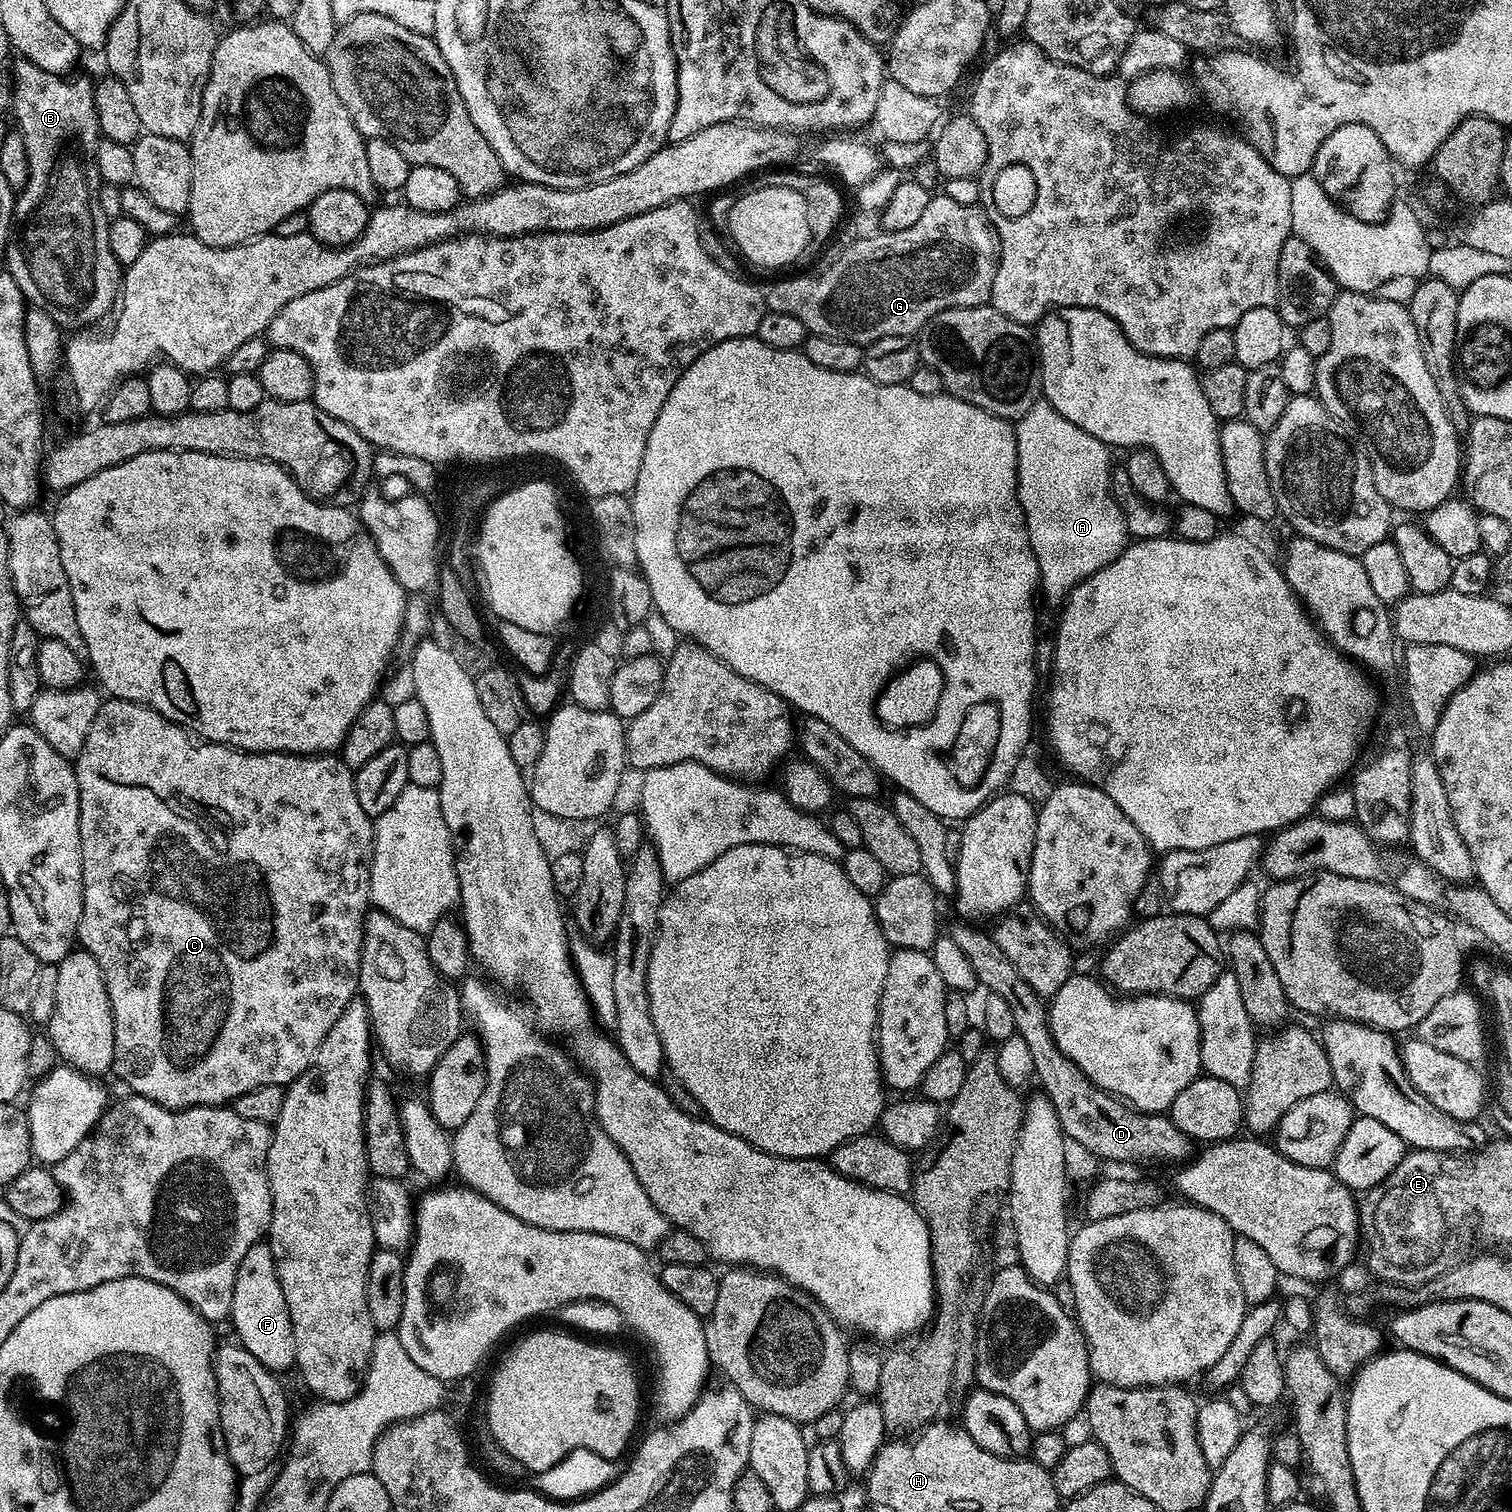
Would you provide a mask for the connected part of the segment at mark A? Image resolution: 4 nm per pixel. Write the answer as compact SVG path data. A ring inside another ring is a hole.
M1043 398L1037 400L1034 406L1030 406L1027 414L1020 420L1015 421L1014 427L1016 429L1016 496L1020 499L1020 509L1024 511L1024 522L1028 526L1030 546L1034 558L1038 562L1038 570L1040 571L1039 591L1042 593L1043 599L1045 596L1050 603L1060 606L1068 599L1076 585L1093 576L1098 570L1105 568L1110 562L1114 562L1114 558L1122 555L1129 543L1130 537L1126 530L1124 512L1120 508L1120 503L1116 500L1116 495L1112 492L1114 461L1112 461L1111 454L1113 455L1113 453L1110 451L1109 445L1104 444L1098 438L1094 438L1094 434L1086 434L1086 430L1074 426L1074 422L1066 422L1066 418L1062 418L1062 414L1058 414L1058 410L1054 410L1054 406L1050 406L1047 400Z

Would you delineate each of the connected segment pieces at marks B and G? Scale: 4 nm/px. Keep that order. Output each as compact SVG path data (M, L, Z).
M23 58L17 59L15 62L17 63L16 69L11 69L10 72L12 78L12 106L10 112L13 117L16 115L16 124L14 124L14 128L15 131L19 132L20 137L22 138L22 142L24 143L24 149L26 150L26 158L28 159L28 181L24 183L23 188L19 189L18 195L15 197L14 200L14 207L12 210L12 231L8 237L8 251L6 253L6 259L8 259L8 264L6 264L6 270L9 274L12 275L12 277L14 278L14 282L18 282L18 286L22 290L22 294L24 295L25 301L27 301L27 303L31 305L31 307L46 310L46 314L50 314L50 318L54 318L56 320L56 323L60 325L61 329L84 330L87 329L89 326L99 325L96 323L98 323L99 320L102 319L108 311L110 311L109 313L113 311L114 305L117 303L118 297L122 291L122 265L120 265L120 263L118 262L118 258L114 258L114 250L110 250L110 238L108 237L108 225L110 223L110 220L106 216L106 214L102 212L102 206L99 205L99 198L97 196L98 177L96 174L96 162L94 157L96 155L96 145L100 143L102 137L100 134L100 127L98 126L98 118L96 117L96 111L94 110L94 98L92 97L93 81L91 79L83 80L82 77L76 75L73 75L71 78L69 78L68 76L50 74L46 70L42 70L38 66L34 66L34 62L30 62L29 60L25 60Z
M936 194L933 195L931 202L926 206L922 218L918 218L918 222L914 222L914 226L897 232L880 230L877 233L877 236L864 236L861 240L854 241L825 272L820 272L817 276L788 276L785 280L776 280L772 285L767 285L767 307L778 314L791 314L794 318L798 318L798 322L802 322L802 326L806 326L811 335L829 336L830 338L838 338L846 342L867 346L873 344L875 340L890 338L891 336L915 337L923 328L925 322L930 318L934 318L934 314L942 314L942 310L969 308L979 304L988 304L991 301L994 274L998 270L998 262L1000 261L1000 240L996 236L996 229L988 220L987 211L983 207L962 206L958 202L952 201L951 198Z

